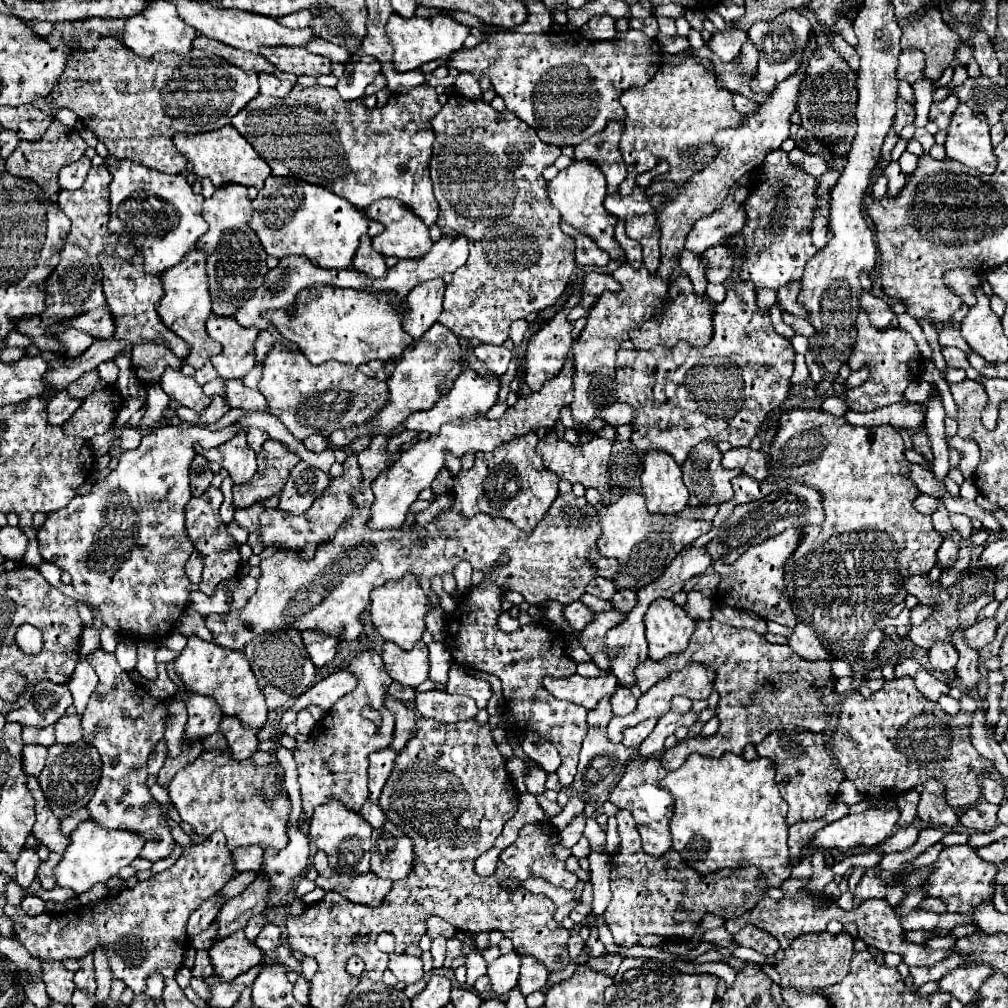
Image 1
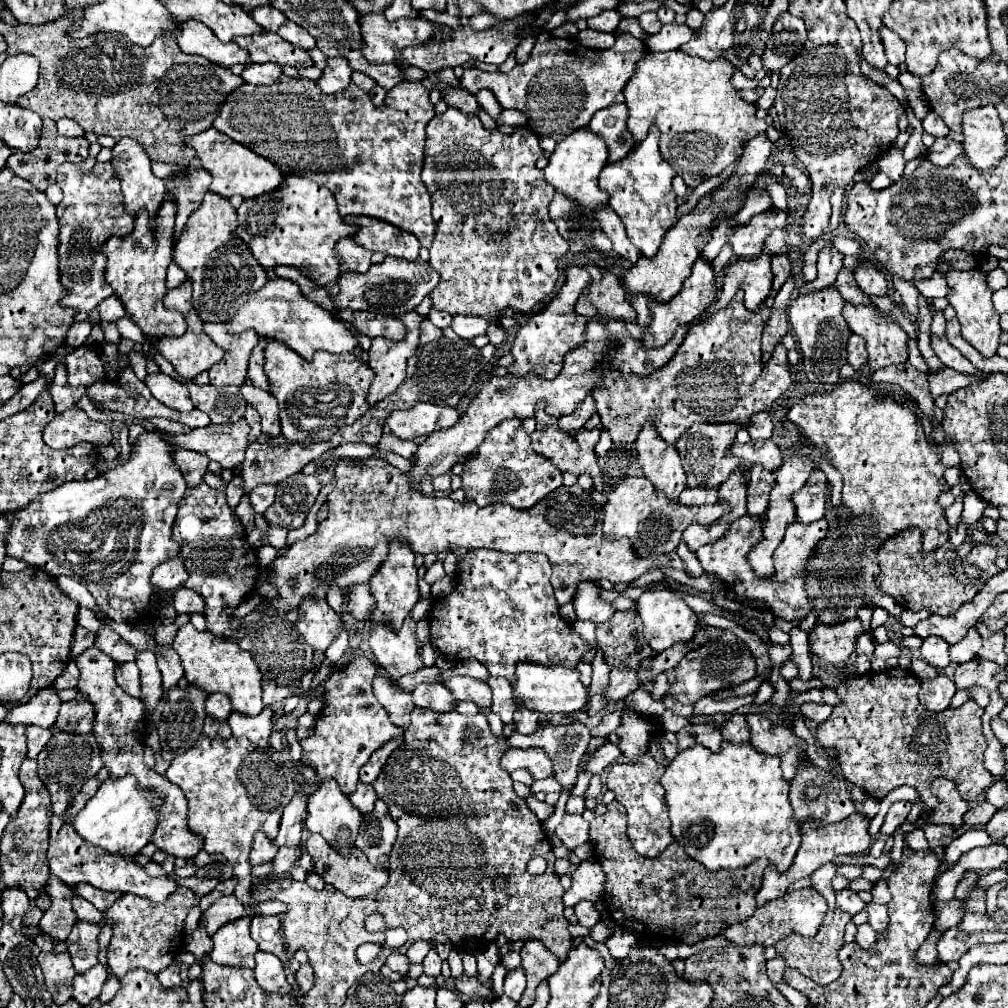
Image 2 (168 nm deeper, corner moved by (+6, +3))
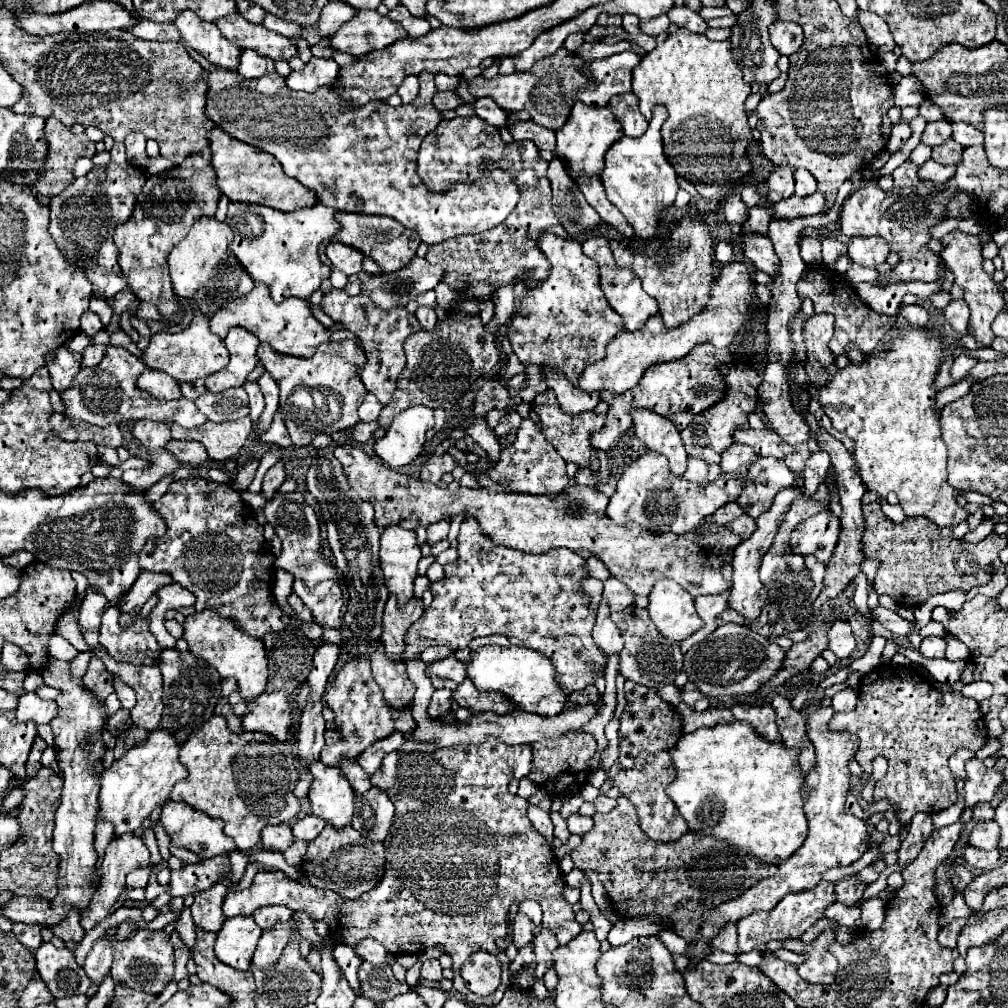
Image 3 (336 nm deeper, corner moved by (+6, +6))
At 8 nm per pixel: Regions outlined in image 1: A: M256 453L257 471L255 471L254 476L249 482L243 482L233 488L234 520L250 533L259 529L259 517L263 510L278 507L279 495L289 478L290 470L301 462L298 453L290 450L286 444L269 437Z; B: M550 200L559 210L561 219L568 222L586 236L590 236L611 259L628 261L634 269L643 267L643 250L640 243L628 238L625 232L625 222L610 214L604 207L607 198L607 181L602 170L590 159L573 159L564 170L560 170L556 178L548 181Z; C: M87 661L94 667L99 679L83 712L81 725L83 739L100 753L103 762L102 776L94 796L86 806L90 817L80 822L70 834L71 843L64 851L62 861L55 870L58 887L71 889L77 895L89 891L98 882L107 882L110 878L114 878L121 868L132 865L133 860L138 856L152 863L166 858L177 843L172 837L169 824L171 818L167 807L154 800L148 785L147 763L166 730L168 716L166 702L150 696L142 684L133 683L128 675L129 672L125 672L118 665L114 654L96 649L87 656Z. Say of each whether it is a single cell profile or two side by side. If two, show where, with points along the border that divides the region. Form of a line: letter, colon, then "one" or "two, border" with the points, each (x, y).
A: two, border (278, 495), (270, 495), (262, 501), (256, 501), (251, 505), (235, 509)
B: two, border (617, 219), (613, 235), (617, 245), (625, 255), (625, 260)
C: two, border (90, 817), (111, 828), (122, 826), (139, 833), (145, 839), (140, 851), (141, 855)

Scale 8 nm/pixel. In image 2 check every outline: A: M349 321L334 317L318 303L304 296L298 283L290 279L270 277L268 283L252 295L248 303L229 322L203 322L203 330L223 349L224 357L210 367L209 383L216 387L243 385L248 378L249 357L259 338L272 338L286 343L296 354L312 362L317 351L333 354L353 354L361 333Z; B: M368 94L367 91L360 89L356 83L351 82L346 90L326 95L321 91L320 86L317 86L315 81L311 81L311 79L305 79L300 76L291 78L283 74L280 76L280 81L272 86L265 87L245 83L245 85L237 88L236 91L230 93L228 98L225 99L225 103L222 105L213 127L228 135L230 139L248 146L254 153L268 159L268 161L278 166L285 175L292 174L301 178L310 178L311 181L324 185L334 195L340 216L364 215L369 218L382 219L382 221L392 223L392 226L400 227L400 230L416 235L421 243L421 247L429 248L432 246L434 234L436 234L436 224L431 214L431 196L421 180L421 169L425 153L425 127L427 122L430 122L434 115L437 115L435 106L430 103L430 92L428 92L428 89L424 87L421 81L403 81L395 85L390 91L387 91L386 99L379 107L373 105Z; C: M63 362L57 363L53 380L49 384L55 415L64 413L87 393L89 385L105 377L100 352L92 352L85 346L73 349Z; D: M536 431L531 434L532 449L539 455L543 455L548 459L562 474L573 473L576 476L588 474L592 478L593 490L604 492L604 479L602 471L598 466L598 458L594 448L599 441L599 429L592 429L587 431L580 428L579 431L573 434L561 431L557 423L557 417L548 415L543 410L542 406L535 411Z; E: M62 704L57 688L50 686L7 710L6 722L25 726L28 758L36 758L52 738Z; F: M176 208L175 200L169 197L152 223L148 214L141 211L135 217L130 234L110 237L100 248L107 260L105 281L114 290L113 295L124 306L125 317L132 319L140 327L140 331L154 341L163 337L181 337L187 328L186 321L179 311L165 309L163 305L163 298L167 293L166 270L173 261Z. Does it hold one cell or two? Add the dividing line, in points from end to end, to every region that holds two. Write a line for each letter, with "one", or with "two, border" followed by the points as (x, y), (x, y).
A: two, border (229, 322), (228, 328), (232, 332), (239, 333), (245, 329), (252, 329), (259, 337)
B: one
C: two, border (64, 361), (67, 382), (73, 386), (83, 385), (86, 388)
D: one
E: two, border (25, 726), (37, 725), (44, 728), (52, 728)
F: one

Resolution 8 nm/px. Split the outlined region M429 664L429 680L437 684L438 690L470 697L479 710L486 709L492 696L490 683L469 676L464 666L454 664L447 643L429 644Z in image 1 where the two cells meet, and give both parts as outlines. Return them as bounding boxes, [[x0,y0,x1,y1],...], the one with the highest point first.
[[429,641,454,691],[445,664,492,710]]

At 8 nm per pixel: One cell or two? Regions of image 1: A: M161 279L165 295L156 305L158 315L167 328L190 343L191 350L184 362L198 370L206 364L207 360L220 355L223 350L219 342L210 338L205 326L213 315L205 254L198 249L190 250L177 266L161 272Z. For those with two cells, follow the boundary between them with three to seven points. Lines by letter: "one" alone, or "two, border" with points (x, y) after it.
A: one

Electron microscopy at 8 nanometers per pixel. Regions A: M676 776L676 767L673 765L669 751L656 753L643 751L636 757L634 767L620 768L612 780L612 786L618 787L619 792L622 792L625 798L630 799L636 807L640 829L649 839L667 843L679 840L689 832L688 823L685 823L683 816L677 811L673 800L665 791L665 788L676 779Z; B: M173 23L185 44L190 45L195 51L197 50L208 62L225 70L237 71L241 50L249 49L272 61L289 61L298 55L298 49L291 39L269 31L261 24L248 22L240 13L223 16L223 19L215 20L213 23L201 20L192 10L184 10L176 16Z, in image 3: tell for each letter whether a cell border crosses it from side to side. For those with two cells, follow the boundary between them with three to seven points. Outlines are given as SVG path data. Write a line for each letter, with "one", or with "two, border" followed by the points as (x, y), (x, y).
A: one
B: two, border (212, 23), (230, 42), (241, 49)

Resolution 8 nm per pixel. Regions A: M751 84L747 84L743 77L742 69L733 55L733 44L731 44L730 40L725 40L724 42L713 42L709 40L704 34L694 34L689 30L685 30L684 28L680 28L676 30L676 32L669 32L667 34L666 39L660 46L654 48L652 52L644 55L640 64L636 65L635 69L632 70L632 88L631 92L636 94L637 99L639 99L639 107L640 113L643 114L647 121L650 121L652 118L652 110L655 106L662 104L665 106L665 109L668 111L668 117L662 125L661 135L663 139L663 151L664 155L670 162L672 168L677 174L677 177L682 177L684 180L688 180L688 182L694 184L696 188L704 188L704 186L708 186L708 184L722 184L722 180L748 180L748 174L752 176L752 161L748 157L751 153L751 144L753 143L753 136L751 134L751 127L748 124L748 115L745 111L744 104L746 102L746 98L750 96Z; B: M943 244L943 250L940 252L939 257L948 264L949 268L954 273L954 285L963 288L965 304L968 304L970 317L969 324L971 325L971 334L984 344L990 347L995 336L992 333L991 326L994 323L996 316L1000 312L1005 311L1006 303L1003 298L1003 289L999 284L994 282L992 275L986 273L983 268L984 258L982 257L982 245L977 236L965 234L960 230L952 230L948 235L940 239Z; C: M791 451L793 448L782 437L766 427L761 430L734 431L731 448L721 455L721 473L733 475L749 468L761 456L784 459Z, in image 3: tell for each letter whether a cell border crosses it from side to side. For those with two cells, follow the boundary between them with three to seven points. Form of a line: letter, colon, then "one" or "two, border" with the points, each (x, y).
A: one
B: one
C: two, border (733, 442), (747, 444), (759, 456)

